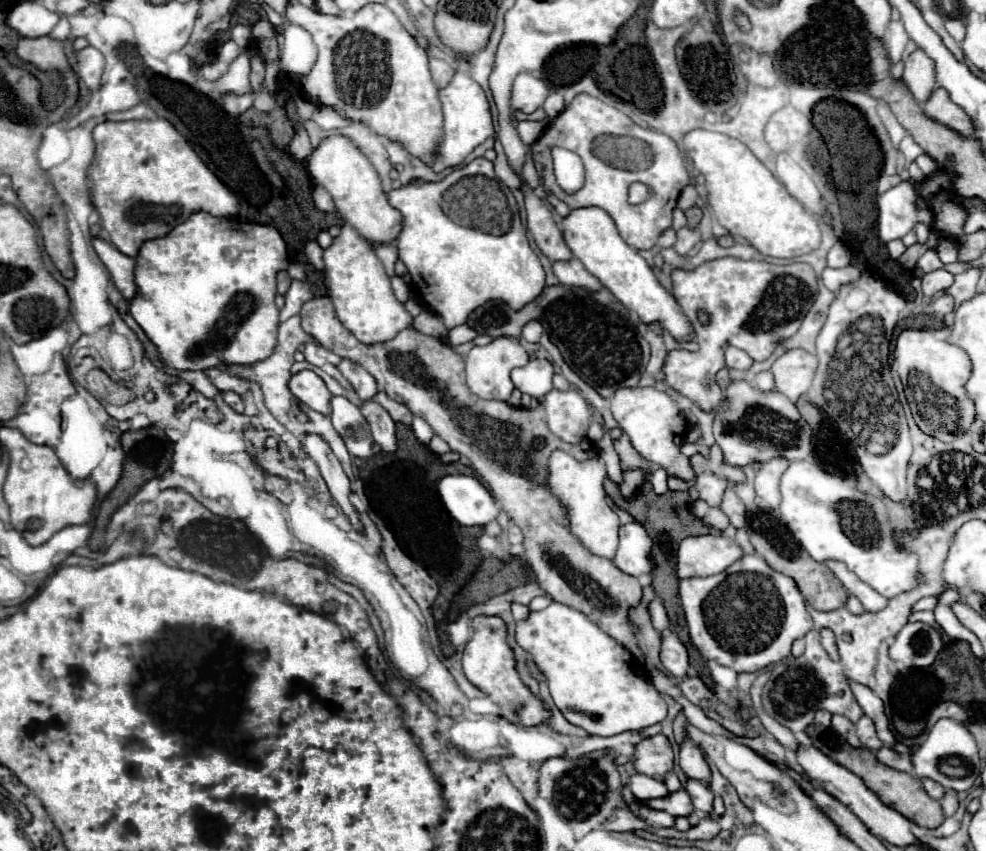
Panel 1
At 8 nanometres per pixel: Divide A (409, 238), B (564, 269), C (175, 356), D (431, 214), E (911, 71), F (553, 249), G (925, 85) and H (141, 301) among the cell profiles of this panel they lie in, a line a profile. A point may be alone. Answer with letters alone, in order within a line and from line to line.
A D
B
C H
E G
F

